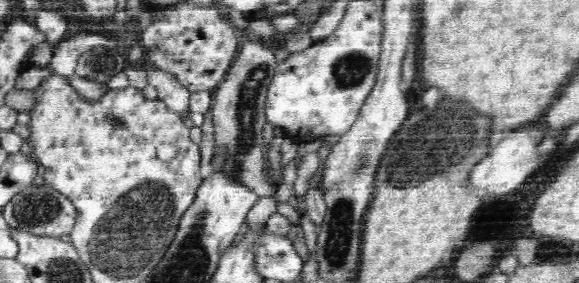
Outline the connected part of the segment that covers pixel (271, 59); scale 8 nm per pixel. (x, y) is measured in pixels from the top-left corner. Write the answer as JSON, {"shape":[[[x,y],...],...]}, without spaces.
{"shape":[[[258,37],[246,38],[246,44],[239,48],[238,58],[230,66],[226,78],[213,92],[211,106],[215,138],[214,159],[220,162],[220,173],[238,181],[247,189],[253,190],[258,197],[274,196],[277,187],[272,188],[264,180],[264,166],[268,166],[264,156],[266,146],[262,136],[265,115],[265,100],[270,79],[274,76],[277,64],[274,54]]]}

